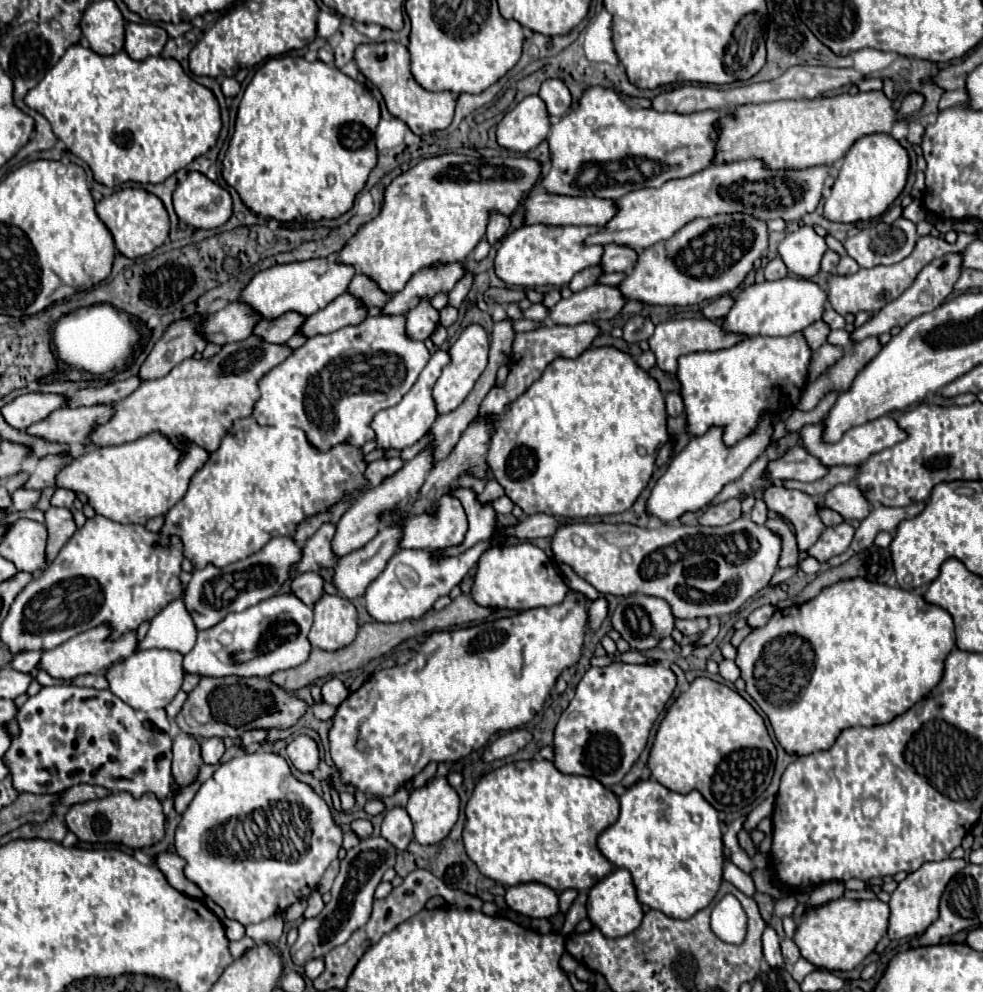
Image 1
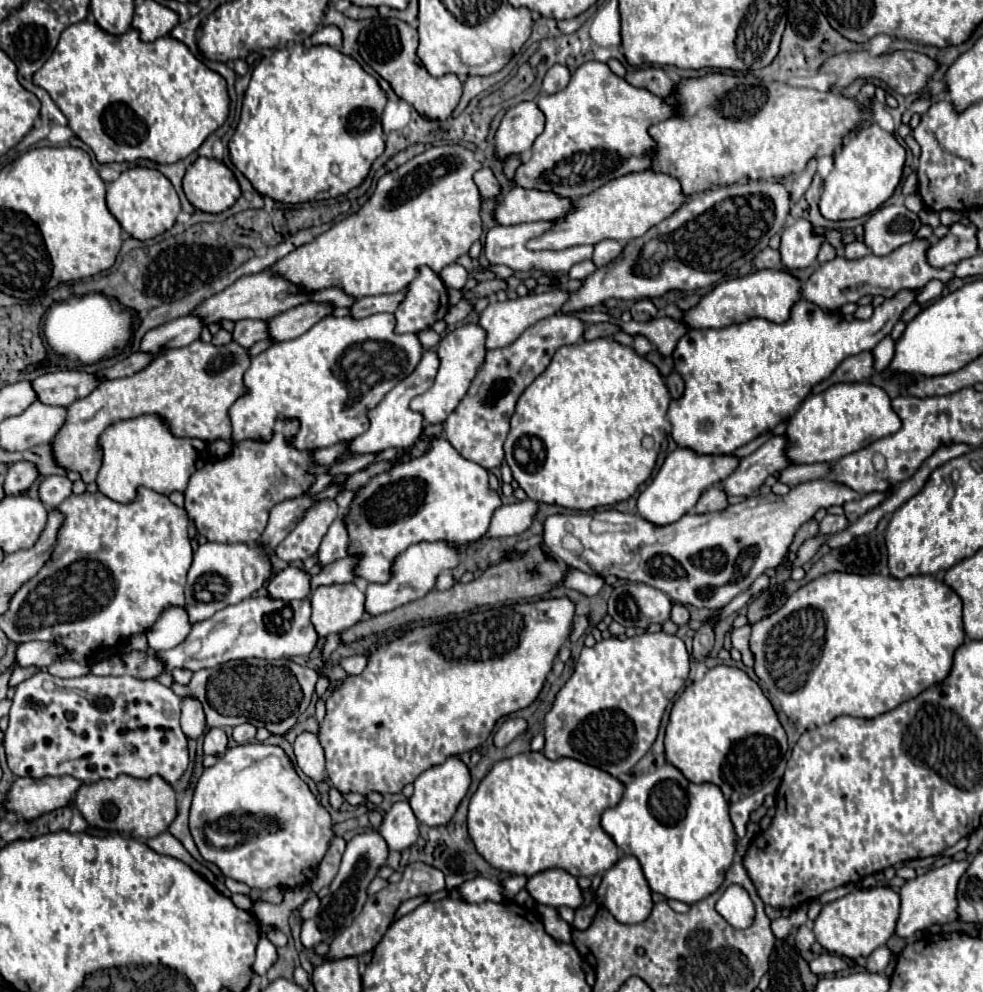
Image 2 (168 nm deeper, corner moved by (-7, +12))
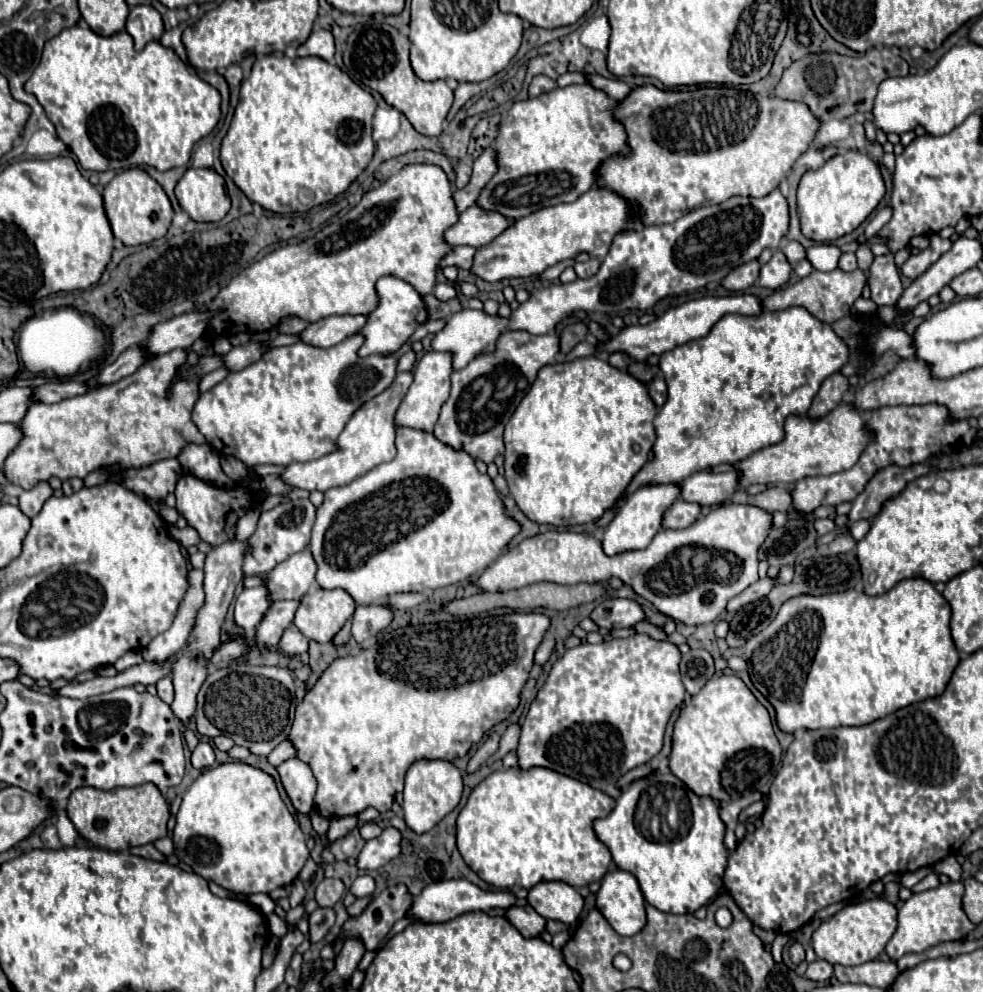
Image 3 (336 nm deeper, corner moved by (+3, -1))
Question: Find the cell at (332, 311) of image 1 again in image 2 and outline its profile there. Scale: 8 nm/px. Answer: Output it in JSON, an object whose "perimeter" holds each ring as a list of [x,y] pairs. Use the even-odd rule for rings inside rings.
{"perimeter":[[[313,301],[293,307],[269,321],[269,335],[275,341],[295,339],[295,337],[303,335],[305,331],[309,331],[323,317],[331,315],[333,309],[335,307],[331,303],[313,303]]]}

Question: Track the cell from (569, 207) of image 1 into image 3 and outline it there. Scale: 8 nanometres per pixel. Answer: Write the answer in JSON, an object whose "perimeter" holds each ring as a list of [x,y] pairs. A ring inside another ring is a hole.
{"perimeter":[[[471,206],[459,214],[457,224],[447,228],[443,234],[445,242],[451,246],[483,246],[489,244],[503,228],[507,228],[511,220],[499,216],[497,212],[487,212],[479,206]]]}

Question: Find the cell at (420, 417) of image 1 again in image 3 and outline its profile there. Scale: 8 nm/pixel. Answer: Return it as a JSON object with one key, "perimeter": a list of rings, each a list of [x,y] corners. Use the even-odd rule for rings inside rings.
{"perimeter":[[[399,372],[395,376],[391,388],[383,390],[379,396],[367,400],[365,404],[359,406],[359,410],[355,410],[355,416],[351,416],[351,420],[345,424],[343,432],[337,438],[335,452],[329,452],[327,456],[321,456],[321,458],[311,460],[311,462],[287,464],[287,468],[279,474],[279,478],[285,484],[295,486],[295,488],[303,488],[309,492],[311,490],[327,492],[329,488],[349,484],[351,480],[355,480],[355,476],[363,476],[363,472],[369,472],[371,468],[375,468],[387,460],[393,460],[395,458],[395,422],[393,422],[393,416],[399,408],[399,402],[407,394],[411,380],[413,380],[411,372]]]}

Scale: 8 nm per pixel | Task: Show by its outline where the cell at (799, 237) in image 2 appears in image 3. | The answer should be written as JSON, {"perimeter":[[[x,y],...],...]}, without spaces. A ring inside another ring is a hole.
{"perimeter":[[[777,250],[777,252],[773,252],[771,260],[765,266],[761,266],[759,286],[775,290],[775,288],[783,286],[789,280],[789,276],[791,276],[791,264],[785,260],[783,252]]]}

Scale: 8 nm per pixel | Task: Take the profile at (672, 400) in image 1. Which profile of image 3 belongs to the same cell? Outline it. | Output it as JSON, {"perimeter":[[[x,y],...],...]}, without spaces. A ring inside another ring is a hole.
{"perimeter":[[[653,378],[649,384],[647,384],[647,390],[649,390],[649,396],[651,400],[655,402],[657,408],[661,408],[667,400],[667,386],[665,386],[665,380],[663,378]]]}

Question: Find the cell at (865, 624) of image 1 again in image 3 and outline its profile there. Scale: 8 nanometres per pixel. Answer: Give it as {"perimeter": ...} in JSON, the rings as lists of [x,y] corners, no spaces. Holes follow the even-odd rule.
{"perimeter":[[[925,578],[901,580],[895,588],[891,588],[889,592],[885,592],[881,596],[867,596],[867,594],[857,592],[857,590],[823,594],[823,596],[803,594],[803,596],[795,596],[795,598],[787,600],[781,606],[775,620],[763,632],[753,636],[745,644],[745,662],[749,666],[749,676],[751,676],[753,686],[775,706],[777,724],[783,732],[795,732],[799,728],[817,730],[817,728],[837,728],[837,726],[863,726],[863,724],[871,724],[873,720],[879,720],[879,718],[883,718],[883,716],[887,716],[899,708],[905,708],[913,702],[921,702],[921,700],[939,696],[943,692],[943,688],[947,688],[951,674],[953,674],[955,666],[959,664],[959,652],[957,652],[953,638],[951,638],[951,632],[949,632],[949,620],[951,620],[949,602]]]}

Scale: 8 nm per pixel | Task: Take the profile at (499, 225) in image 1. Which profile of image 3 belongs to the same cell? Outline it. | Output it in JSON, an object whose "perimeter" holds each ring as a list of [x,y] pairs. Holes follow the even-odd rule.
{"perimeter":[[[457,162],[453,170],[455,170],[455,186],[457,186],[457,188],[463,188],[463,186],[469,182],[471,166],[469,166],[469,164],[463,164],[463,162]]]}

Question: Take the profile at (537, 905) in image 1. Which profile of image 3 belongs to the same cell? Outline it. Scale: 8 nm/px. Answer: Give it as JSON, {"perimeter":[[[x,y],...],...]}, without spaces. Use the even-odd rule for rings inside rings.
{"perimeter":[[[539,882],[529,890],[529,904],[543,918],[575,924],[583,910],[583,896],[565,882]]]}

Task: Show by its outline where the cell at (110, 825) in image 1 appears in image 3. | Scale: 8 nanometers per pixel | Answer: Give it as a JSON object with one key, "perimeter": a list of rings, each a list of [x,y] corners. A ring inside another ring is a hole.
{"perimeter":[[[139,784],[133,788],[117,788],[111,792],[85,786],[71,792],[67,816],[75,824],[77,832],[95,846],[105,850],[129,852],[131,846],[149,844],[167,836],[169,804],[155,784]]]}

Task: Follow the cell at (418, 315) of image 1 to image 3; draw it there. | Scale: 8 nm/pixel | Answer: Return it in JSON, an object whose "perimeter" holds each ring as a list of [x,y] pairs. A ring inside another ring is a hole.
{"perimeter":[[[385,276],[375,282],[375,292],[379,296],[377,308],[367,314],[365,326],[357,332],[365,338],[363,346],[359,348],[359,356],[369,356],[369,354],[389,356],[389,354],[397,352],[413,336],[413,332],[427,320],[423,298],[411,284],[407,284],[395,276]]]}

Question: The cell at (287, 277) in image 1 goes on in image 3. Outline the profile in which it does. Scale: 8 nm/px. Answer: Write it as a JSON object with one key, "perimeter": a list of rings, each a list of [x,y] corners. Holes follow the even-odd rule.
{"perimeter":[[[187,312],[181,314],[179,318],[171,318],[167,322],[155,324],[149,332],[149,338],[141,348],[149,356],[159,356],[167,354],[171,350],[189,350],[195,340],[199,340],[205,334],[209,322],[209,312],[199,314],[199,312]]]}

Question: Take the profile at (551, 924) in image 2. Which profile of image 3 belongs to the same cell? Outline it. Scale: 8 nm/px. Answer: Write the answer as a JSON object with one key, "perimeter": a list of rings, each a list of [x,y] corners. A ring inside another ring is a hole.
{"perimeter":[[[529,904],[527,906],[511,906],[503,914],[523,936],[533,938],[545,930],[545,918],[539,916]]]}

